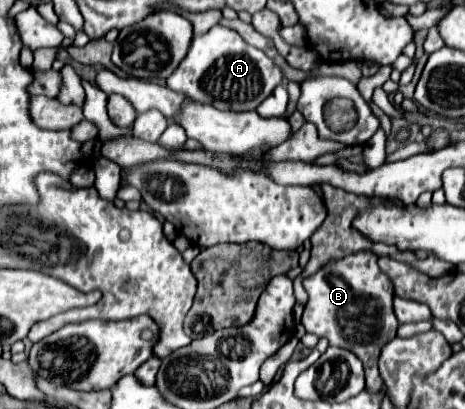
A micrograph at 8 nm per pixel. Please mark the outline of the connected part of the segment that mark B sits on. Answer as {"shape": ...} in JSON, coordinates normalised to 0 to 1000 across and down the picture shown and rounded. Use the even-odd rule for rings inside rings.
{"shape":[[[770,616],[727,641],[705,641],[680,670],[654,680],[654,704],[667,724],[649,773],[658,812],[705,826],[714,846],[753,851],[770,866],[787,905],[787,949],[813,954],[822,939],[813,870],[822,846],[852,822],[860,792],[843,758],[847,699],[839,680],[813,660],[813,626],[804,616]]]}

